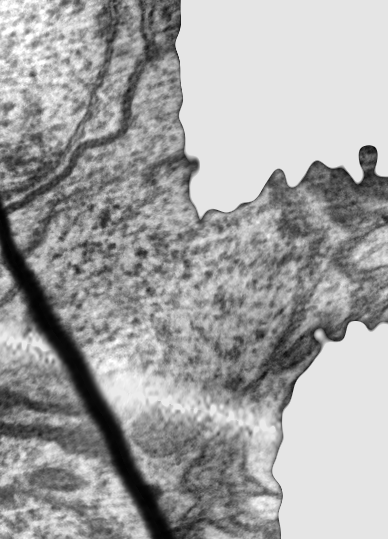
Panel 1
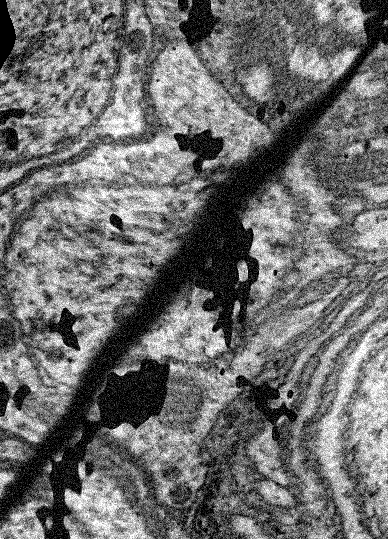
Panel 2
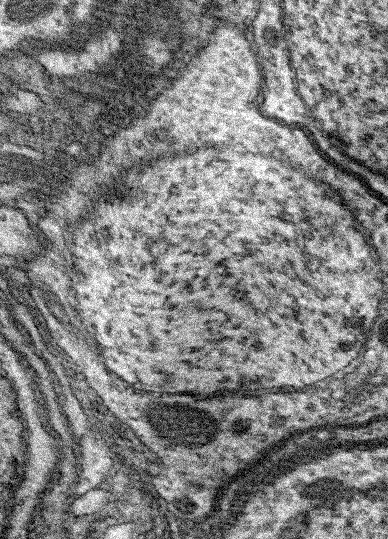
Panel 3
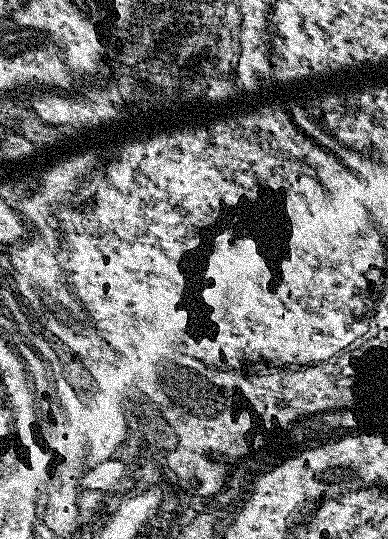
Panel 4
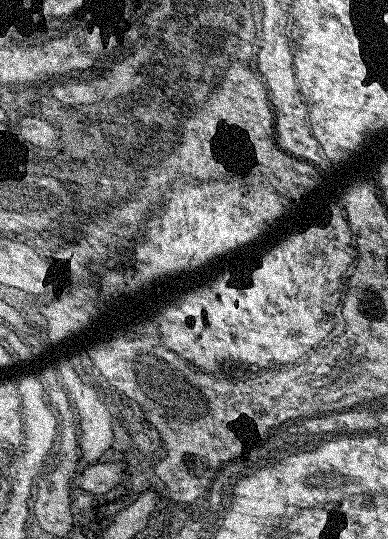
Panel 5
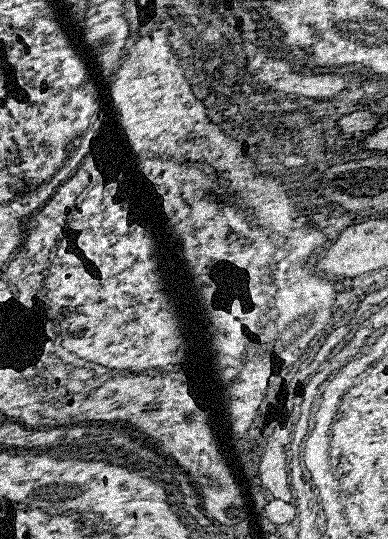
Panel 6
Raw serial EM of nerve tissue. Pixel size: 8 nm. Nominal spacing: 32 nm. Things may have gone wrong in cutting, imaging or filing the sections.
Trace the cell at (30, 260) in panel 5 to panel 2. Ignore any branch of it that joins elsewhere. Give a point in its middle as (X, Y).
(382, 229)

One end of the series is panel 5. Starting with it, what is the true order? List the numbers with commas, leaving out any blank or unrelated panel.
5, 1, 4, 6, 3, 2

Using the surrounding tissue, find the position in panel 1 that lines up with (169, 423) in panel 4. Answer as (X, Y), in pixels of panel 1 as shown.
(196, 462)

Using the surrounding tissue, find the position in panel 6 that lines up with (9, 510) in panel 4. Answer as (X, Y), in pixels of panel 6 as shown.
(345, 523)

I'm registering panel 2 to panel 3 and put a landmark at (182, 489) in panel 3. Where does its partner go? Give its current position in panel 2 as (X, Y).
(180, 478)

